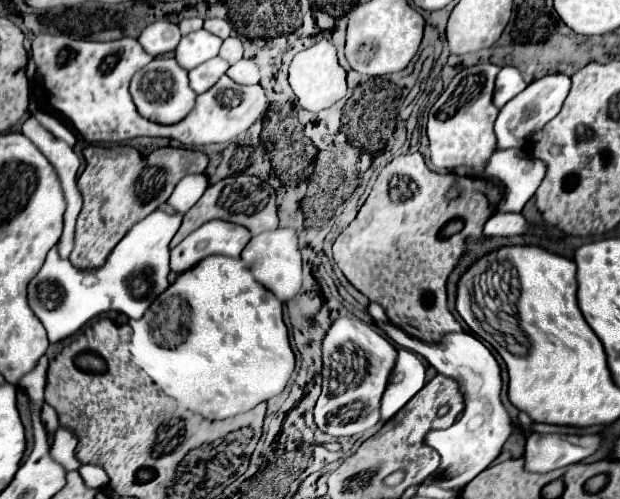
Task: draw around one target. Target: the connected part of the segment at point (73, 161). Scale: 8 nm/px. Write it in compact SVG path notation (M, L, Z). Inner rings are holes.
M29 116L25 122L23 122L23 134L43 152L43 156L53 164L53 168L55 168L55 172L59 174L59 180L61 180L61 186L63 186L63 192L65 192L65 200L67 200L67 212L65 212L65 228L63 228L63 236L61 236L61 240L59 240L59 244L57 244L57 248L59 248L59 254L63 256L63 258L67 258L69 254L71 254L73 250L73 232L75 232L75 220L77 220L77 216L79 216L79 212L81 212L81 194L79 194L79 190L77 190L77 170L79 170L79 156L73 152L73 148L69 146L69 144L65 144L63 140L57 140L51 132L47 132L39 122L37 122L37 118L35 116Z

